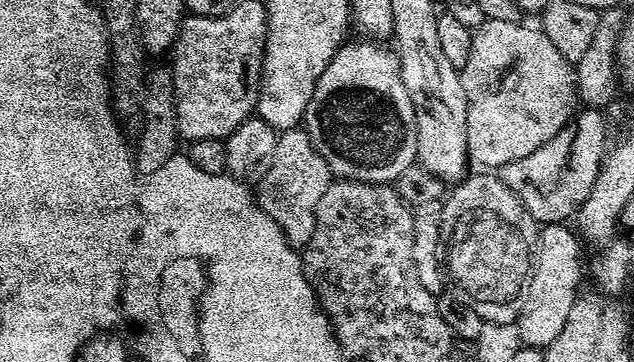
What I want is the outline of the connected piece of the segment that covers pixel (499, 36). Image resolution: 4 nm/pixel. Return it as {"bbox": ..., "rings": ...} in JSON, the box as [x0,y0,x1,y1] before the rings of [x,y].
{"bbox":[459,19,578,170],"rings":[[[485,19],[471,33],[469,56],[459,69],[468,99],[468,153],[475,163],[477,160],[492,170],[534,154],[567,126],[578,108],[573,65],[562,58],[543,30],[524,23]]]}

